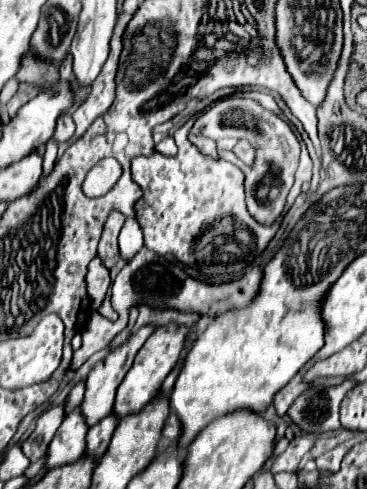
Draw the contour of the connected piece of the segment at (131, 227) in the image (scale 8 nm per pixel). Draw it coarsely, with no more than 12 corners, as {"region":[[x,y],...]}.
{"region":[[134,218],[124,222],[118,244],[130,262],[144,248],[142,228]]}

